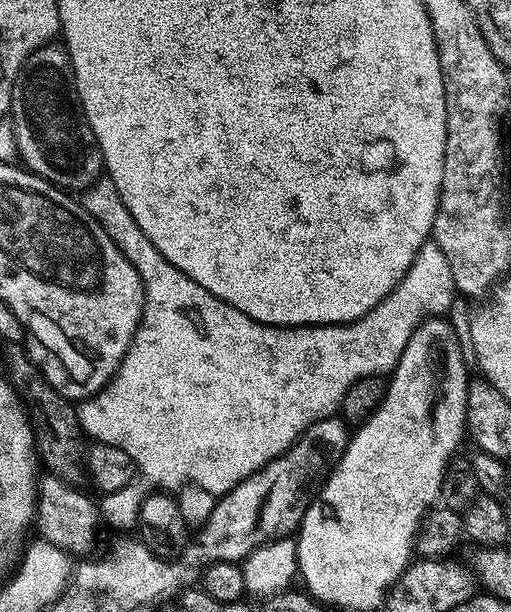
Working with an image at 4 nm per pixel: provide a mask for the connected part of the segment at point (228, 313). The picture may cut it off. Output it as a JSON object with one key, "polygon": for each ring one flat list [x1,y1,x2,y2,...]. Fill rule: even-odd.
{"polygon":[[108,177,99,179,87,191,81,192,80,202,88,213,92,213,92,217,96,217,96,221,102,226,104,233,108,233,108,237,112,237,116,249,120,249,120,253,124,253,124,257,128,257,128,261,142,279,142,287,146,290,146,300,142,306,142,322,134,335,134,340,126,350,126,355,122,358,122,363,110,382,98,394,90,396,89,399,83,399,77,404,78,421,83,432,87,436,91,435,89,437,91,440,107,443,116,449,124,449,124,453,128,453,128,457,134,462,137,474,139,476,147,475,152,482,158,483,154,485,162,489,177,488,180,481,196,483,204,489,208,489,208,493,212,493,215,497,227,495,232,489,236,489,236,485,240,485,240,481,252,477,252,473,261,471,272,460,285,455,286,450,316,421,331,418,341,408,344,393,356,380,368,377,371,373,393,372,394,366,402,361,402,348,409,347,412,333,418,331,414,315,426,315,422,311,422,299,430,299,430,303,434,303,434,299,438,299,438,291,452,291,448,257,444,257,442,250,433,241,428,241,420,249,418,260,402,278,402,283,396,285,396,289,392,293,388,293,388,297,384,301,380,301,378,307,372,308,369,314,360,317,355,323,274,327,271,323,261,323,248,317,248,313,240,313,240,309,232,309,232,305,228,305,224,301,220,301,220,297,208,293,208,289,204,289,204,285,196,285,196,281,192,281,192,277,180,273,180,269,176,269,176,265,169,263,160,253,160,249,156,249,156,245,152,245,152,241,148,241,148,237,144,237,144,229,140,229,140,225,136,225,136,221,132,221,132,213,128,213,124,201,120,201,120,193,116,193,116,185]]}

